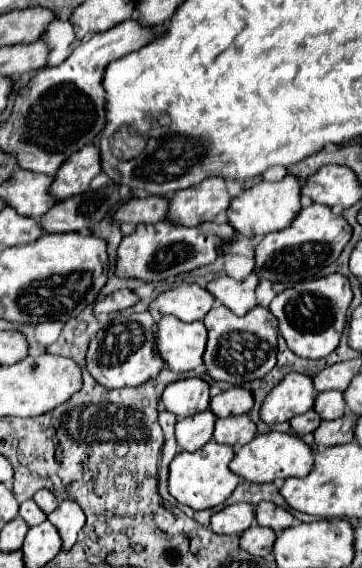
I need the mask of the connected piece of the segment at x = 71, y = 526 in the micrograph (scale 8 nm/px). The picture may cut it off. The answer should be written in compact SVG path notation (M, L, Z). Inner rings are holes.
M65 500L47 518L57 528L59 536L61 536L61 542L63 542L61 550L69 550L77 542L77 534L85 524L83 510L73 500Z

